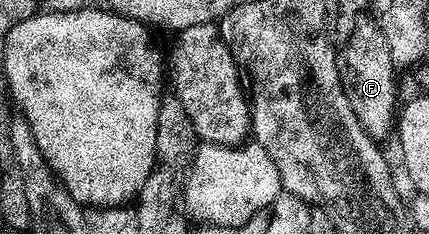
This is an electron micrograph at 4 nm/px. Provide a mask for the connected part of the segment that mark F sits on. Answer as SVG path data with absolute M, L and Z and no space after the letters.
M368 18L357 19L348 40L339 48L340 84L346 93L346 101L350 101L350 109L354 109L354 117L358 117L358 125L362 125L370 138L383 141L387 135L393 134L394 124L398 119L398 68L390 57L390 45L386 45L386 37L382 37L379 22L375 18Z

